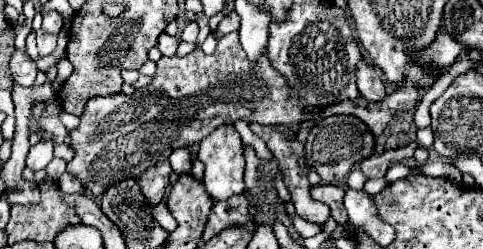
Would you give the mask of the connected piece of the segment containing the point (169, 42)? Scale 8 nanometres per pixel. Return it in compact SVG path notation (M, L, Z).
M163 33L159 37L159 51L165 55L165 57L173 57L177 53L177 45L179 45L179 39L177 37L169 37L167 33Z

